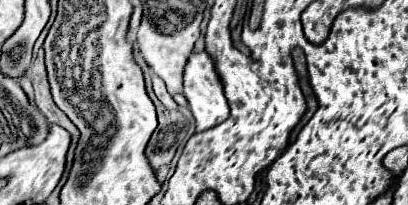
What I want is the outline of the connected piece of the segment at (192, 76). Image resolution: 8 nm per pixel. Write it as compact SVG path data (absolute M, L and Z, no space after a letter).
M205 50L189 56L183 72L183 86L189 110L197 122L197 132L213 128L229 118L223 84L219 82L213 58Z

